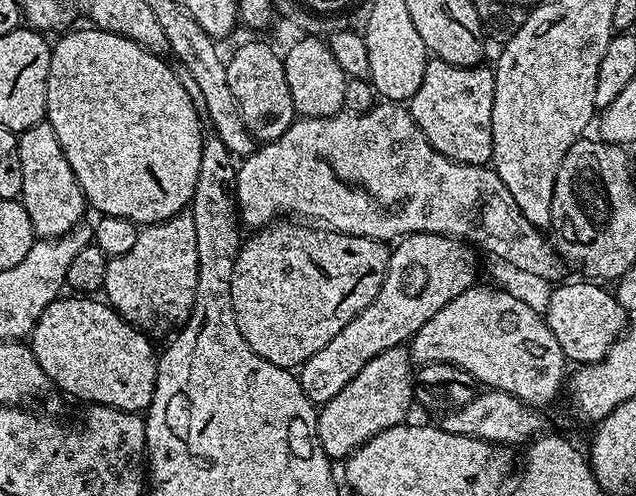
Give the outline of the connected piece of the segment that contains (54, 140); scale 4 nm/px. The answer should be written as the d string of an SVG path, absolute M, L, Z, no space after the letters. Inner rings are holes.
M43 120L35 127L19 134L17 142L19 143L19 160L23 166L23 191L19 200L31 218L34 234L41 239L61 237L75 226L82 224L84 217L81 216L87 213L87 202L75 179L75 171L71 171L71 163L67 163L67 155L63 155L63 147L59 147L59 135L55 135L48 120Z

